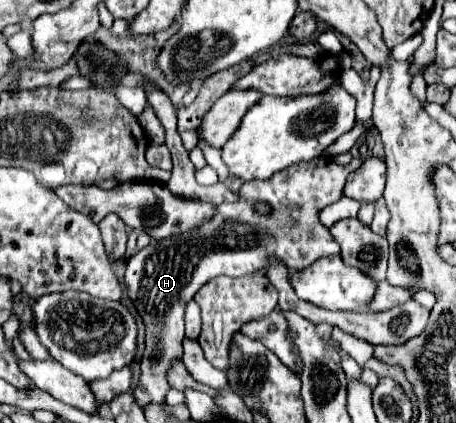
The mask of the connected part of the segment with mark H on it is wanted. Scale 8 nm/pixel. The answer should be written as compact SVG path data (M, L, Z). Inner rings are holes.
M357 156L351 160L349 166L335 164L333 158L319 158L311 162L299 162L285 170L275 172L268 180L253 180L246 182L240 189L241 200L235 204L219 204L215 216L209 222L203 222L201 226L173 234L169 238L159 240L157 244L149 244L147 248L139 250L135 256L127 260L127 272L125 272L125 284L129 288L129 298L137 306L139 314L145 320L145 352L141 358L141 378L137 388L133 390L135 400L145 406L149 402L163 402L165 392L169 390L165 372L173 358L181 358L181 340L185 336L185 306L195 296L195 292L209 282L215 276L247 276L253 272L265 274L265 260L269 256L277 256L279 260L285 260L289 270L301 270L313 264L315 260L323 256L339 256L341 248L333 240L329 228L325 228L319 220L319 212L337 202L341 198L343 186L347 176L357 170L357 166L363 164L363 158ZM263 200L273 208L271 216L259 216L253 210L253 202Z

